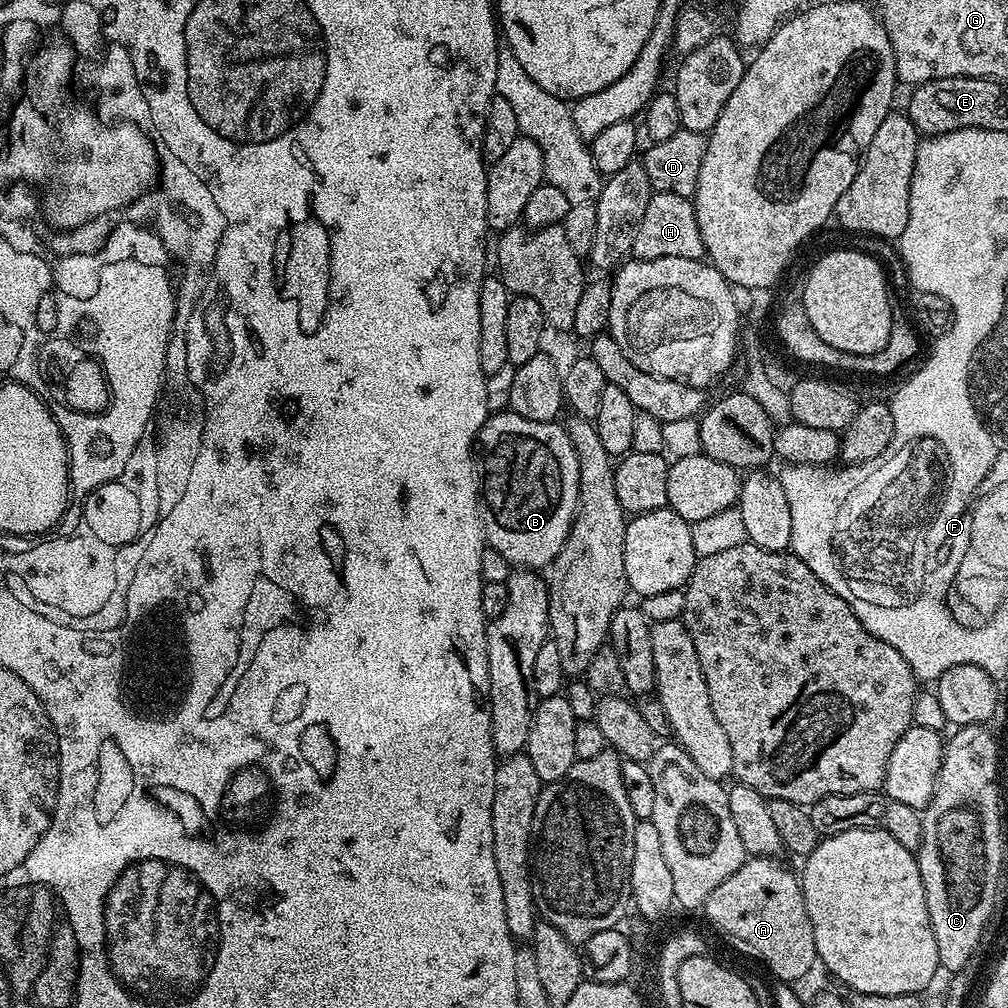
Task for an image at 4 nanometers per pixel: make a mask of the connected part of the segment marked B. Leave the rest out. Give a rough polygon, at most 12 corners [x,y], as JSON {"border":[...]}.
{"border":[[560,422],[480,427],[487,547],[520,570],[558,558],[578,504]]}

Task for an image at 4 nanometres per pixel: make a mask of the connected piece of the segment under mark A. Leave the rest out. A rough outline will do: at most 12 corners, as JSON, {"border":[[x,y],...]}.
{"border":[[744,865],[703,915],[780,982],[817,967],[800,876]]}

